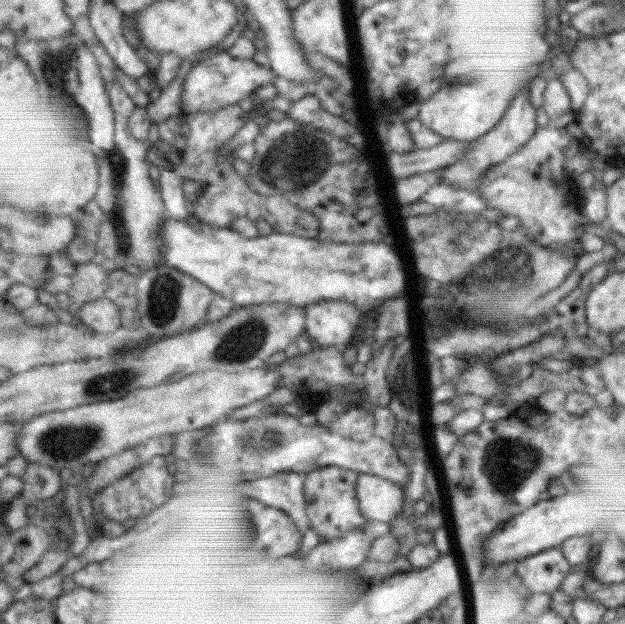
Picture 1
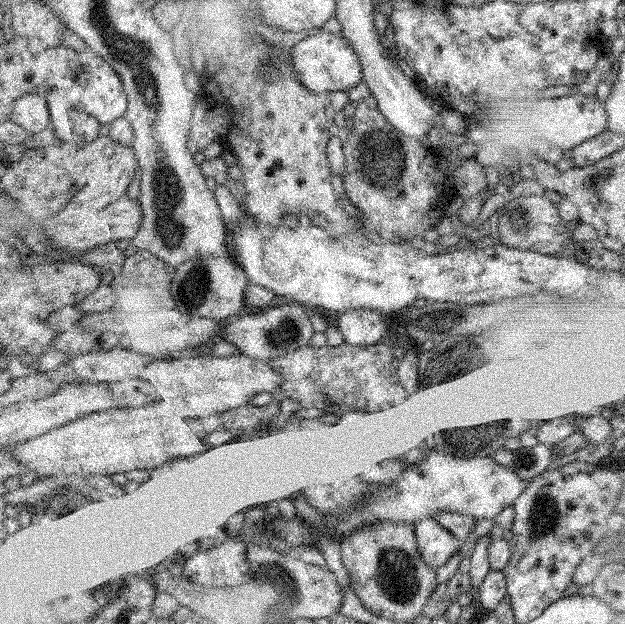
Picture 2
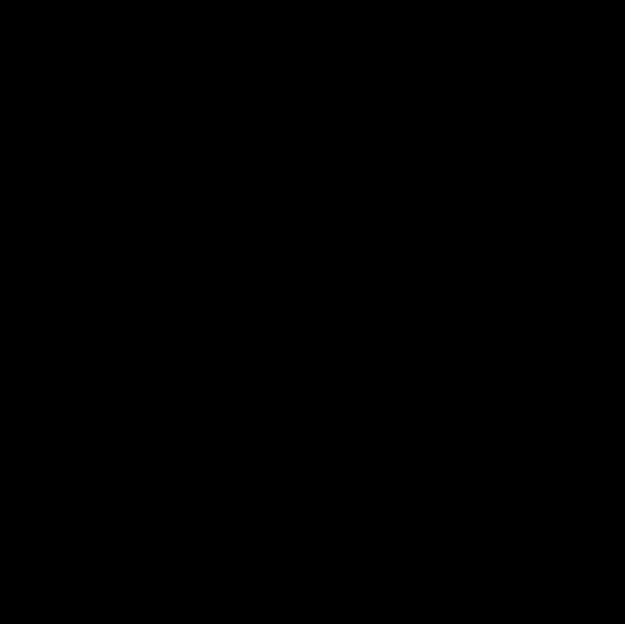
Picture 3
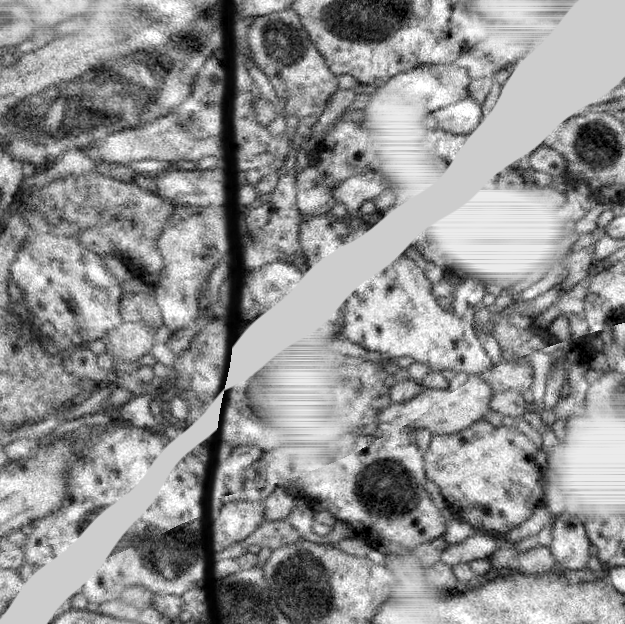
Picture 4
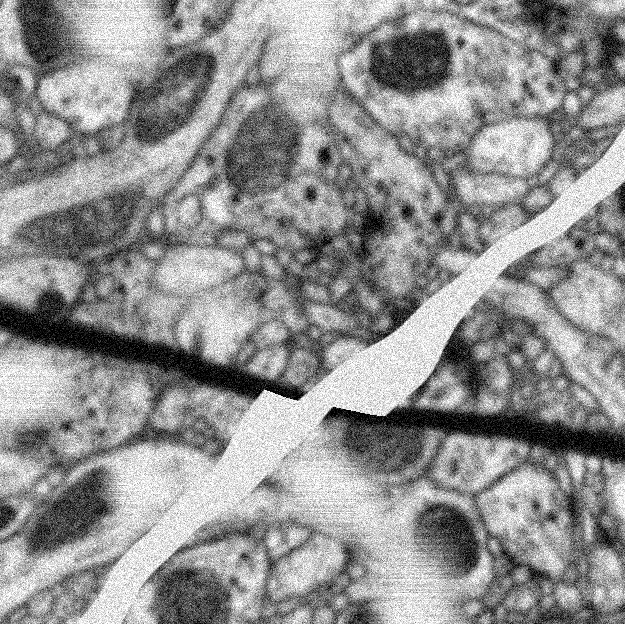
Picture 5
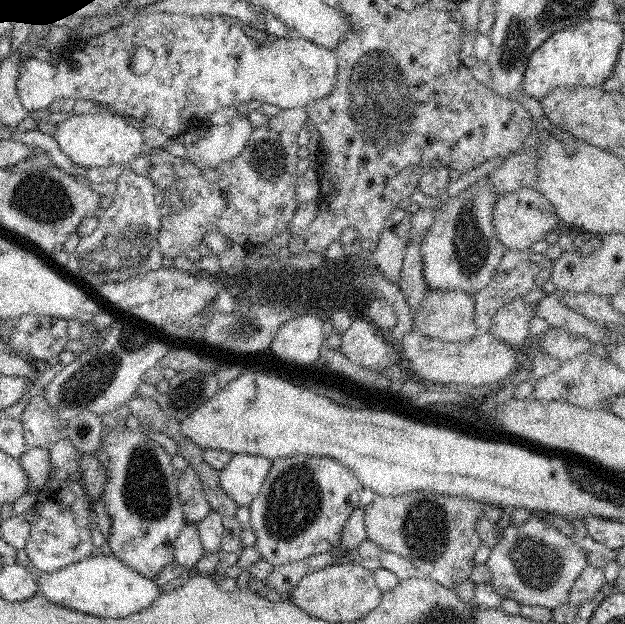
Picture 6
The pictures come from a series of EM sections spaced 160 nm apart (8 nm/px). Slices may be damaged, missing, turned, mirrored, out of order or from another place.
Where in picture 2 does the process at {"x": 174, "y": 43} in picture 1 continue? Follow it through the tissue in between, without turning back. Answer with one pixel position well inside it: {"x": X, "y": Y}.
{"x": 283, "y": 7}

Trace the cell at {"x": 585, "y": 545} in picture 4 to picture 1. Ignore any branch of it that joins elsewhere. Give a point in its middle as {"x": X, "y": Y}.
{"x": 496, "y": 472}

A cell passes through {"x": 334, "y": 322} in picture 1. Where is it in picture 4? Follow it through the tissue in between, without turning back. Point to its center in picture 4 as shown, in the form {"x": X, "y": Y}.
{"x": 279, "y": 285}

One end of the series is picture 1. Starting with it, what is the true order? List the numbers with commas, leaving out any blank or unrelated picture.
1, 2, 6, 5, 4

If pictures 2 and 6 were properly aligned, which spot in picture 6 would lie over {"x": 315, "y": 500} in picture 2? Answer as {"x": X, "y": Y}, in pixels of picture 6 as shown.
{"x": 378, "y": 425}

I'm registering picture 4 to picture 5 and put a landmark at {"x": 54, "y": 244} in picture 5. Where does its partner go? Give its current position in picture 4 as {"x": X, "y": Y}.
{"x": 6, "y": 135}

